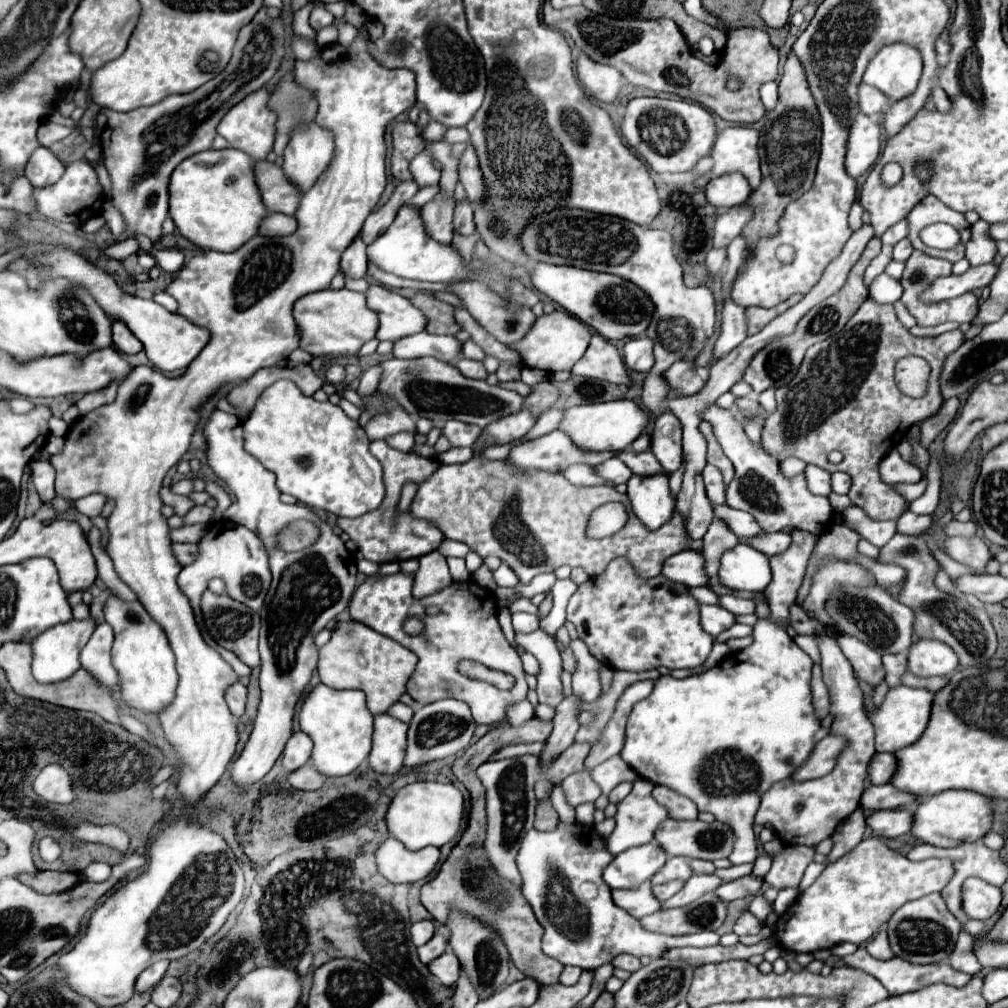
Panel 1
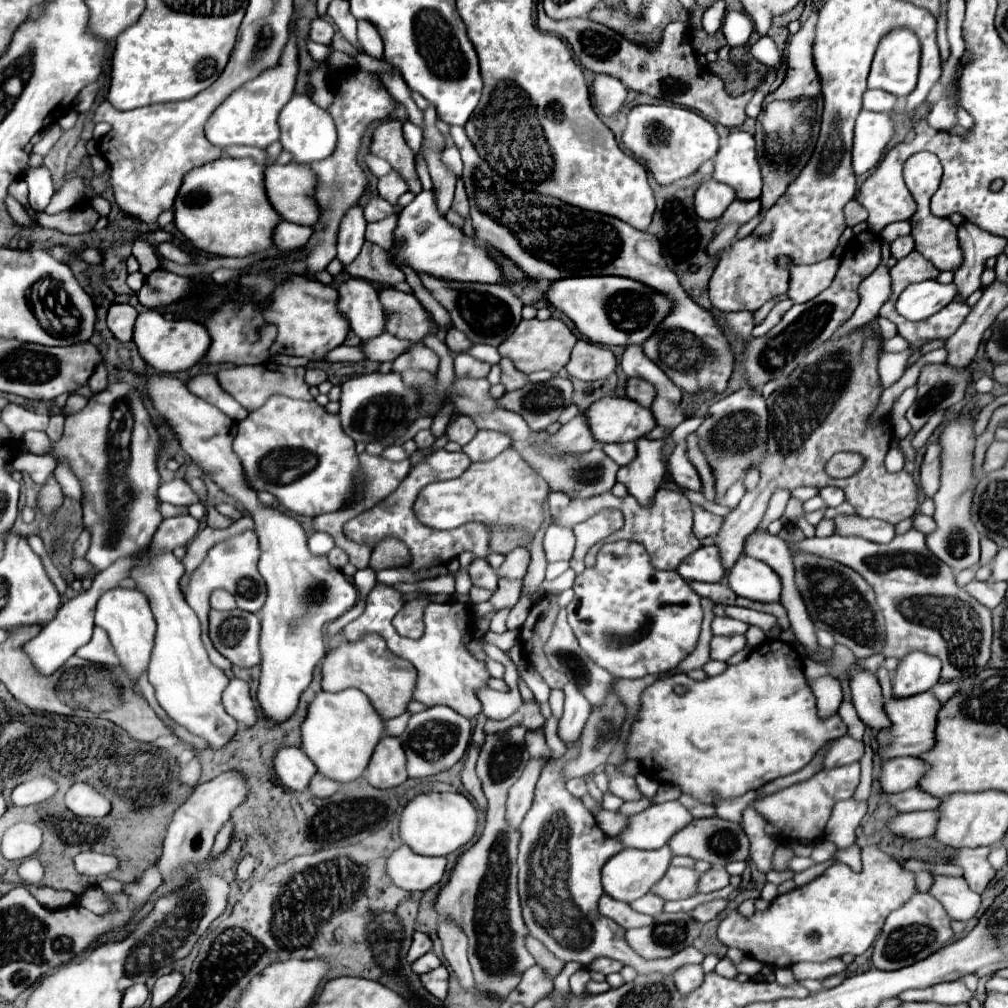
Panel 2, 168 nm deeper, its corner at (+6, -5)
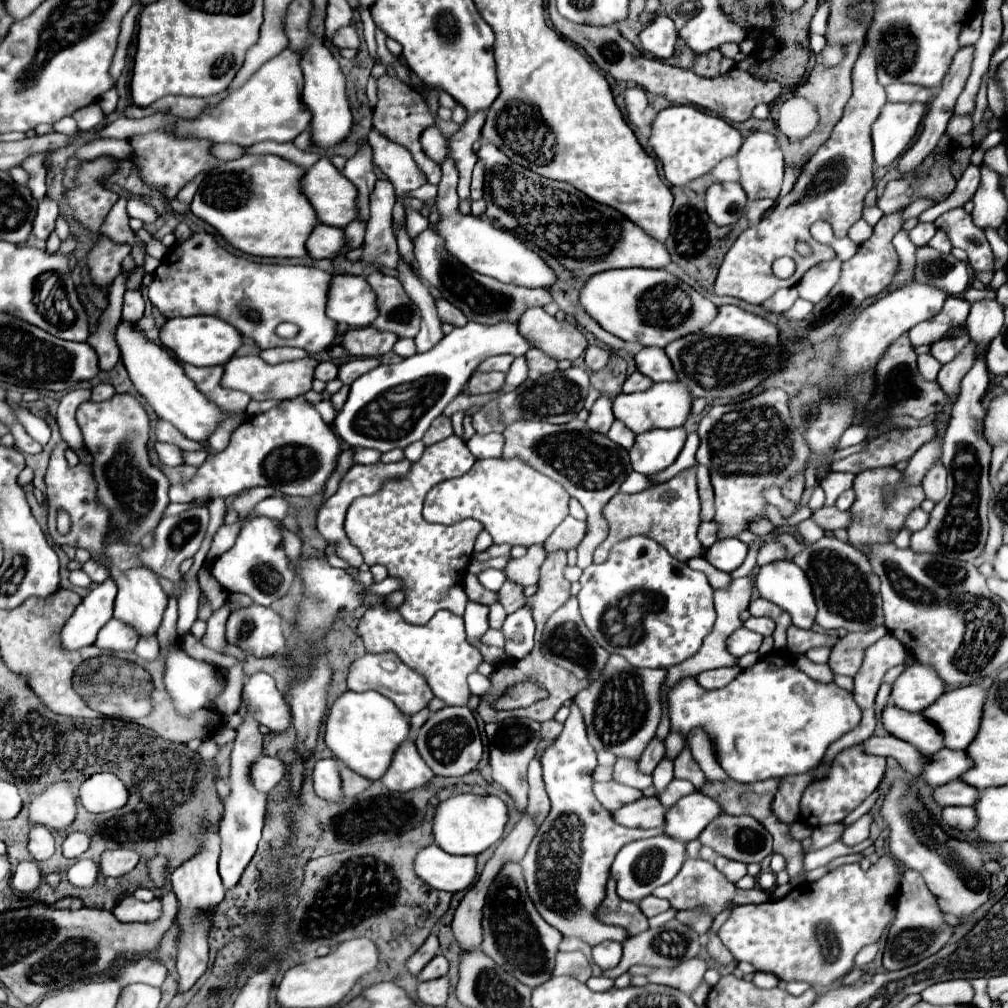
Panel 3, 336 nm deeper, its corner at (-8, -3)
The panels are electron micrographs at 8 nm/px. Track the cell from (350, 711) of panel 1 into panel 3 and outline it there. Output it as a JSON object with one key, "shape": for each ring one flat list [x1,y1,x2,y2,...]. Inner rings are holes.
{"shape":[[375,691,343,693,331,707,325,725,325,743,333,755,341,759,349,769,371,781,383,777,393,761,395,749,405,739,409,739,409,717,405,719,405,713,401,713,393,701]]}

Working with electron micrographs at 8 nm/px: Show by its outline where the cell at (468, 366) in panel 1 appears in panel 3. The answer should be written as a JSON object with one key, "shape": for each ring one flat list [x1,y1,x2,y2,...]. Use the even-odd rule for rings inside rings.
{"shape":[[495,355,495,357,485,359,485,361,477,367,477,371,509,371,513,359,515,359,515,357,511,357,511,355]]}

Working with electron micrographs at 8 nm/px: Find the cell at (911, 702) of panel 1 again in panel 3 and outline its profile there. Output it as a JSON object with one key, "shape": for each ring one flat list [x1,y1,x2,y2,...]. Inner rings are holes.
{"shape":[[967,685,943,693,935,705,923,711,923,715,943,731,945,747,967,749,979,731,985,701,987,689]]}

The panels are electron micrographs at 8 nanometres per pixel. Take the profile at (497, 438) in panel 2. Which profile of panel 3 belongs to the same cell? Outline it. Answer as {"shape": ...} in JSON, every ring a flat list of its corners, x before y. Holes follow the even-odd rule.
{"shape":[[487,433,487,435,473,435,467,443,469,451,477,457,499,457,503,451,503,435,501,433]]}

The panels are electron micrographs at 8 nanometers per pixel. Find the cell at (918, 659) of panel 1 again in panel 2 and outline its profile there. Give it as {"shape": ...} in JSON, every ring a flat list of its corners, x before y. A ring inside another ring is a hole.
{"shape":[[913,651,901,659,893,677,893,695,911,697,929,691,941,677,941,661,923,651]]}

